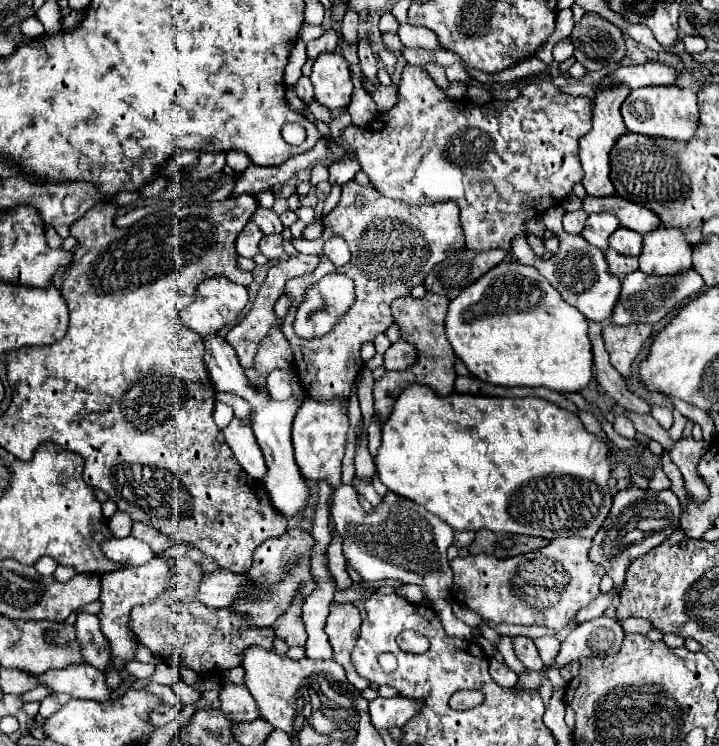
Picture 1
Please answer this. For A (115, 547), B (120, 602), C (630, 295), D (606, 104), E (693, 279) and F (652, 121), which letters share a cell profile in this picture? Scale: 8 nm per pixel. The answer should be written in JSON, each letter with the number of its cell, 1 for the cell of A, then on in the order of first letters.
{"A":1,"B":2,"C":3,"D":4,"E":3,"F":5}

